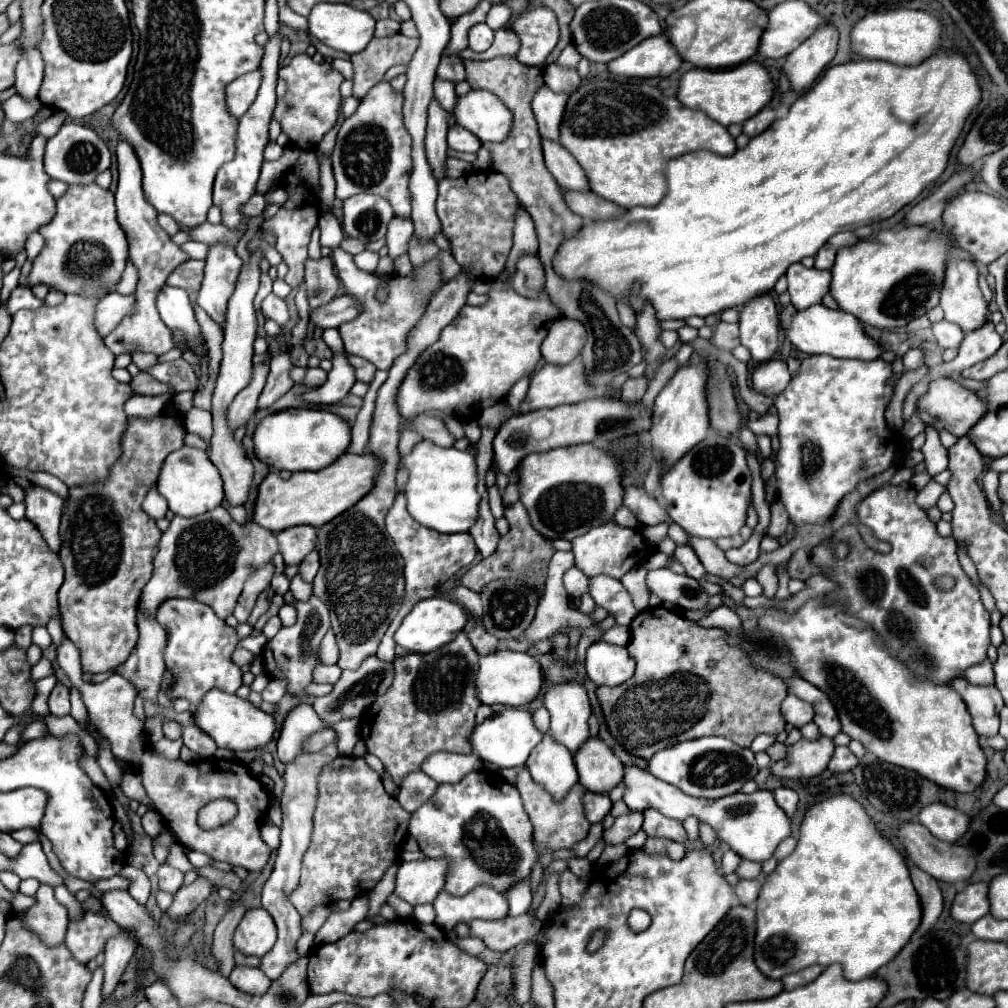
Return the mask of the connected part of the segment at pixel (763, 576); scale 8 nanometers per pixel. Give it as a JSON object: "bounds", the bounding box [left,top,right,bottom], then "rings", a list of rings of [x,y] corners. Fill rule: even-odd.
{"bounds":[756,566,778,598],"rings":[[[764,566],[762,572],[758,572],[756,580],[760,582],[760,586],[762,586],[762,590],[764,590],[762,594],[764,594],[766,598],[772,598],[772,596],[776,594],[776,590],[778,590],[778,578],[776,578],[774,566]]]}

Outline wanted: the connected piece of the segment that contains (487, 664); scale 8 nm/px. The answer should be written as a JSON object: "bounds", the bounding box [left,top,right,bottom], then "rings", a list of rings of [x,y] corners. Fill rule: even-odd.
{"bounds":[476,650,546,706],"rings":[[[512,650],[494,652],[480,658],[480,670],[476,676],[476,694],[482,700],[482,704],[524,706],[538,696],[544,680],[546,680],[544,672],[536,658],[522,652],[512,652]]]}

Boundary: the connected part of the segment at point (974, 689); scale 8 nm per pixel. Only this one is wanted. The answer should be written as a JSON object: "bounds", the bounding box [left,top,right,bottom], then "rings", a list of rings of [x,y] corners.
{"bounds":[950,676,1004,738],"rings":[[[964,676],[960,680],[952,680],[950,684],[966,702],[968,712],[974,718],[974,728],[980,738],[990,738],[998,734],[1000,724],[1000,708],[1004,706],[1004,700],[994,684],[990,686],[976,686],[970,684]]]}

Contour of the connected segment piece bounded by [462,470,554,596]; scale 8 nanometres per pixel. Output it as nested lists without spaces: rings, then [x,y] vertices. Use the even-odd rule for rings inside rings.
[[[512,470],[512,474],[510,474],[508,486],[502,492],[502,506],[504,506],[504,518],[510,524],[508,534],[500,538],[496,552],[488,560],[478,562],[474,568],[470,568],[466,572],[466,576],[462,578],[462,584],[474,592],[482,592],[482,588],[488,586],[490,580],[520,580],[520,582],[528,584],[530,588],[536,588],[536,592],[541,596],[544,592],[546,576],[548,576],[548,562],[554,554],[554,548],[552,548],[552,540],[540,536],[532,528],[530,516],[528,516],[524,504],[520,502],[518,470]]]

